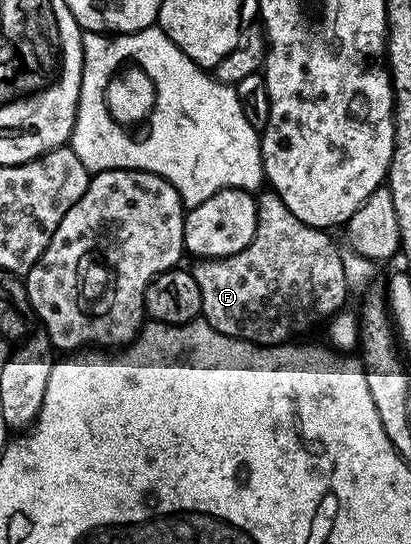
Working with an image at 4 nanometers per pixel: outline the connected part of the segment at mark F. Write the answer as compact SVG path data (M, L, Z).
M273 190L263 191L261 195L257 197L258 221L252 242L248 242L244 250L219 260L199 259L192 271L196 286L200 286L201 319L231 340L248 340L259 346L278 346L293 341L290 339L297 332L306 332L321 320L322 323L329 321L345 305L342 303L346 300L348 285L342 252L334 245L331 233L300 222L300 218L296 218L296 214L284 206Z

